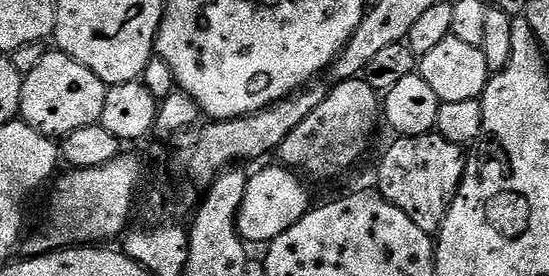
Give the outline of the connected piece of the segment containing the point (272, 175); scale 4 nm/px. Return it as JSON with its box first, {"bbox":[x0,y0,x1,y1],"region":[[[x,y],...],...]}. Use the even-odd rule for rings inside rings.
{"bbox":[236,167,314,245],"region":[[[275,167],[260,168],[248,177],[246,198],[242,198],[236,219],[238,234],[244,239],[245,245],[271,244],[278,234],[286,234],[286,230],[290,230],[290,226],[294,226],[294,222],[301,220],[313,207],[314,201],[308,197],[308,188],[303,184],[305,181],[291,168]]]}

